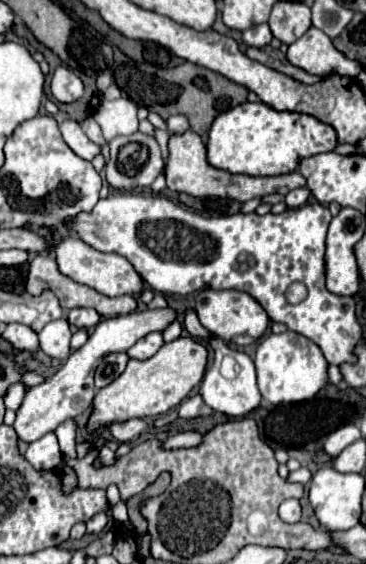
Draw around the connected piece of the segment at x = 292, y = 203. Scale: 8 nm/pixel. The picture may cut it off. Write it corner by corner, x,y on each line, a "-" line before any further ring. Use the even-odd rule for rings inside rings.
303,186
303,188
291,190
291,192
285,196
285,202
287,202
289,208
299,208
299,206
303,206
303,204
307,202
309,196
311,196
311,190
309,190
307,186

